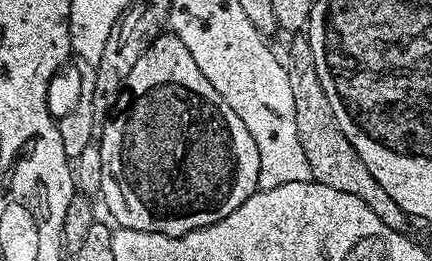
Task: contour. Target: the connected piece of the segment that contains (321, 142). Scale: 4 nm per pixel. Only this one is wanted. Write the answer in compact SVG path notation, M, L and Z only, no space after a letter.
M296 32L291 35L292 47L286 57L286 69L289 76L290 89L294 96L294 116L298 124L298 140L302 144L302 152L306 152L306 164L310 164L310 172L315 181L326 184L330 188L338 188L338 192L350 192L350 196L358 196L391 230L407 231L410 223L409 215L394 204L394 199L386 193L386 188L370 176L370 168L362 164L362 156L354 152L354 144L346 140L346 136L338 128L332 115L330 100L326 100L326 92L322 92L322 80L318 80L318 68L314 68L314 52L310 52L308 35Z

